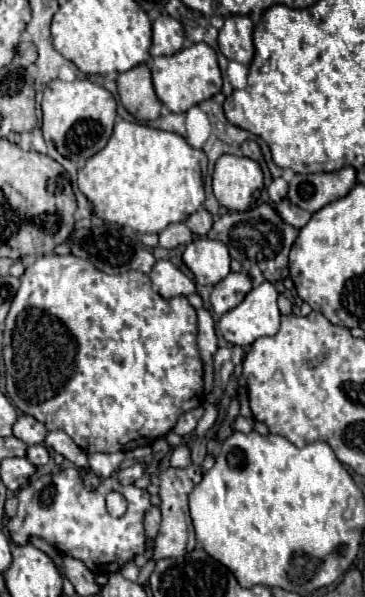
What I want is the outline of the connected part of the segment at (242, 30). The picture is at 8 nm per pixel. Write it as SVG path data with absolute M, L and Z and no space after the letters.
M228 16L218 34L220 52L228 60L236 60L248 66L254 56L252 32L254 32L254 24L248 16Z

